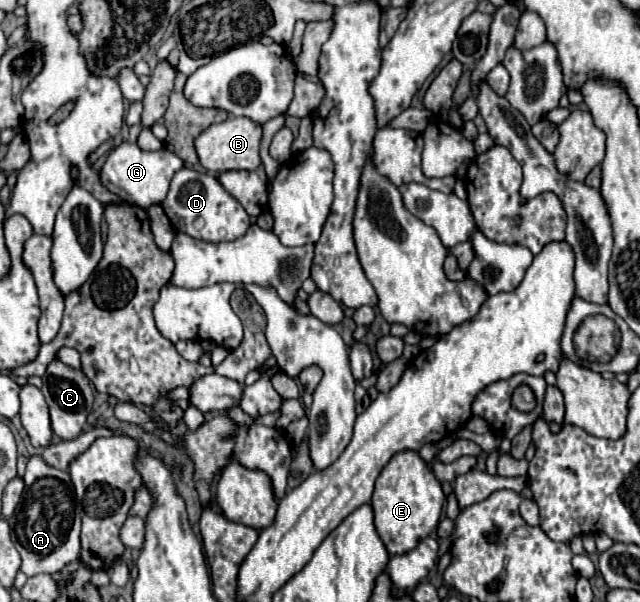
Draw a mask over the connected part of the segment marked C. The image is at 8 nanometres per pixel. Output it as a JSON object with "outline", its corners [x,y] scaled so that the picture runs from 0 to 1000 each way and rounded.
{"outline":[[[83,598],[73,608],[73,618],[67,621],[64,651],[77,671],[77,681],[80,681],[83,718],[95,731],[117,731],[117,724],[123,724],[130,718],[130,708],[133,708],[136,691],[145,674],[145,648],[142,648],[142,635],[136,631],[136,625],[127,615],[105,611],[95,598]]]}

